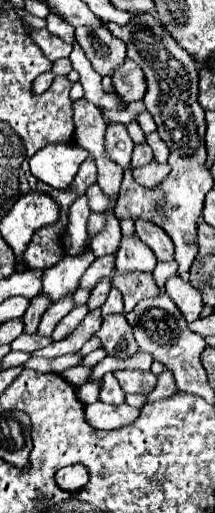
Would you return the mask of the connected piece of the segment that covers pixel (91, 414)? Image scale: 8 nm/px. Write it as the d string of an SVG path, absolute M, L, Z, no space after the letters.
M95 402L85 406L85 416L87 422L97 430L117 430L135 422L135 418L139 416L139 408L131 408L127 404L113 406L113 404Z

